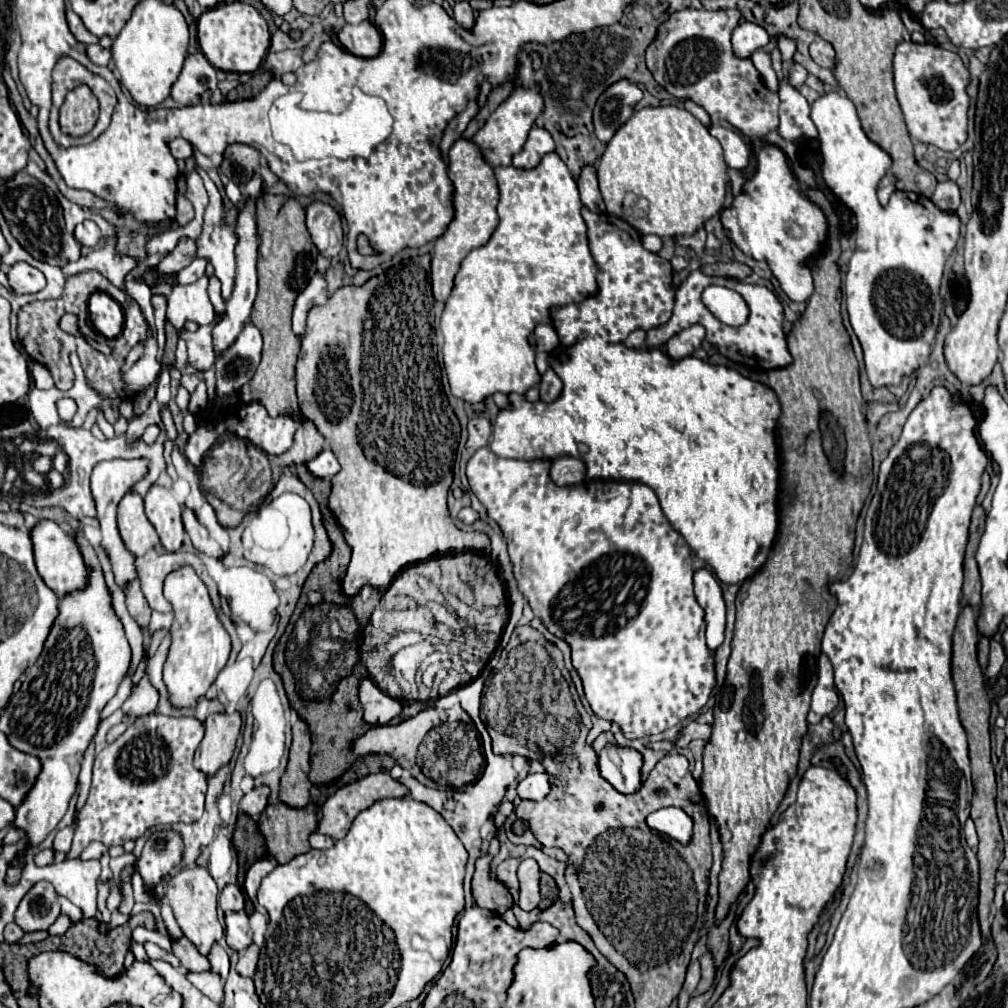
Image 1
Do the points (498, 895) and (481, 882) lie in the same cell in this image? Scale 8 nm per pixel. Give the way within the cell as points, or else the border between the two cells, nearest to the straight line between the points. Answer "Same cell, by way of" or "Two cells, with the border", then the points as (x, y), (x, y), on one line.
Same cell, by way of (490, 888)

